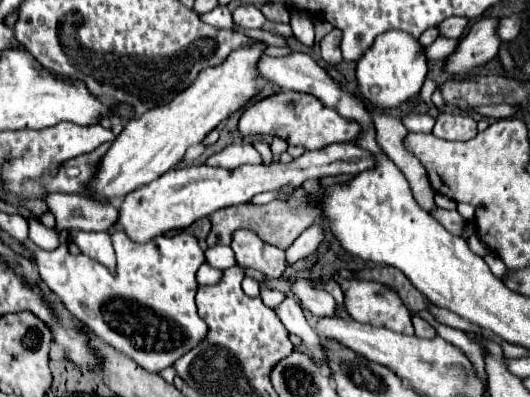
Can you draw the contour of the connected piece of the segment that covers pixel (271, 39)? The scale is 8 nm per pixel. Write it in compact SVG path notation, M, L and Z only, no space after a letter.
M237 27L235 30L237 32L241 32L245 34L246 36L252 39L264 41L268 45L274 45L277 47L287 46L285 39L281 35L273 34L263 29L245 30L245 29L242 29L241 27Z

